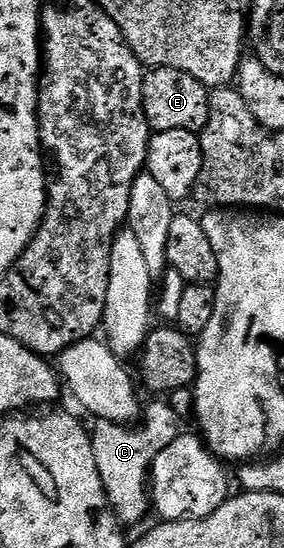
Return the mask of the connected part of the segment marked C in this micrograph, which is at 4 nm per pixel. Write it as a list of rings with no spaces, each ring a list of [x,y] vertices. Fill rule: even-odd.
[[[166,403],[145,404],[144,414],[137,425],[97,420],[90,431],[92,453],[96,453],[96,469],[100,469],[100,481],[104,481],[106,499],[114,516],[123,525],[138,523],[152,507],[152,495],[148,490],[148,472],[153,468],[156,457],[180,433],[178,415]]]

